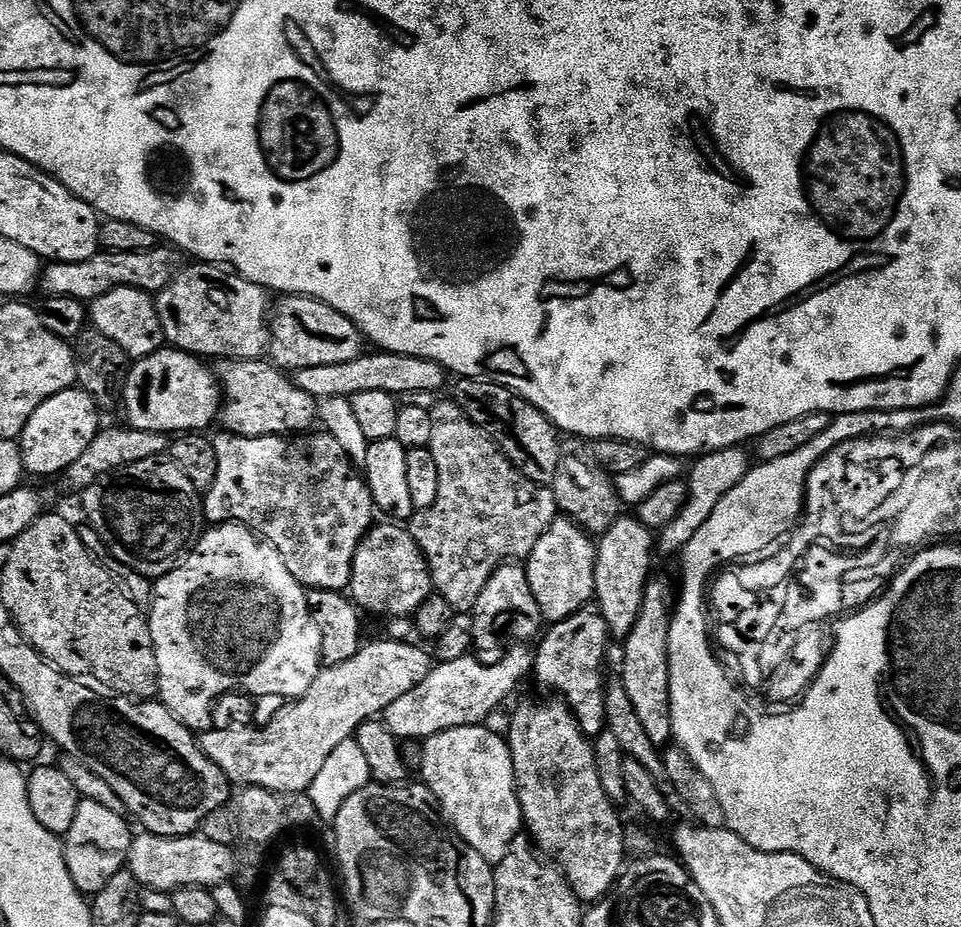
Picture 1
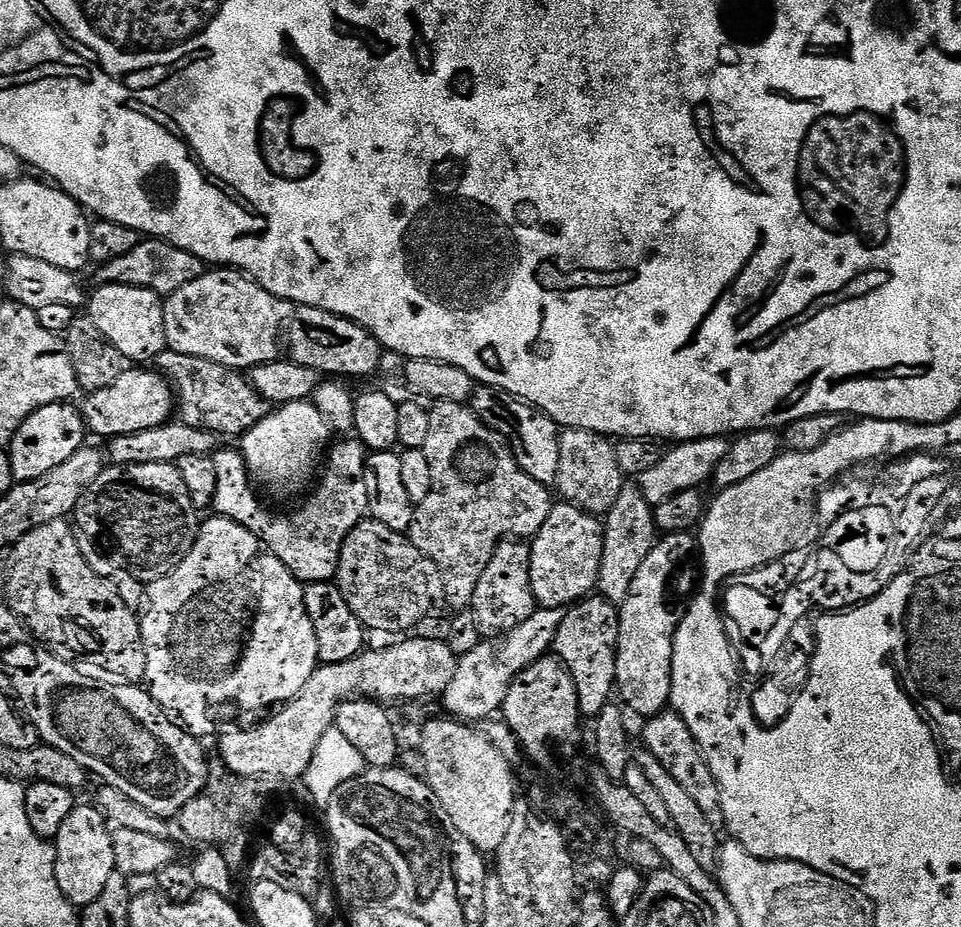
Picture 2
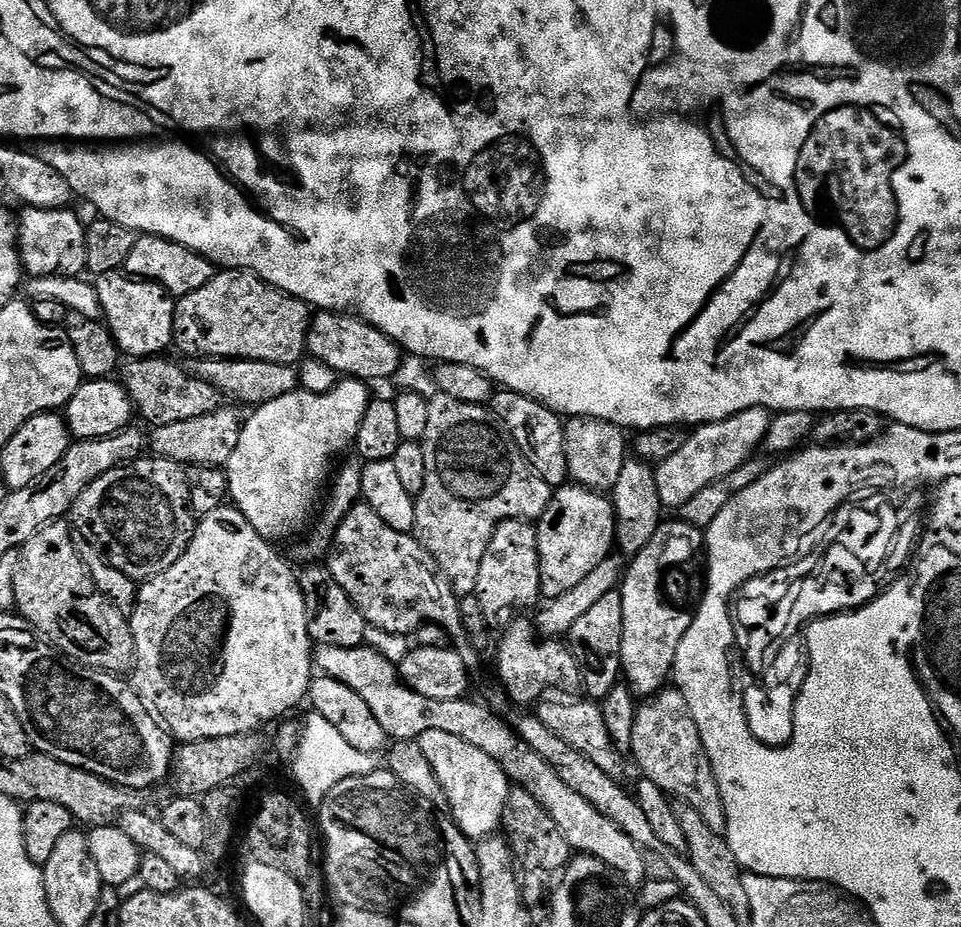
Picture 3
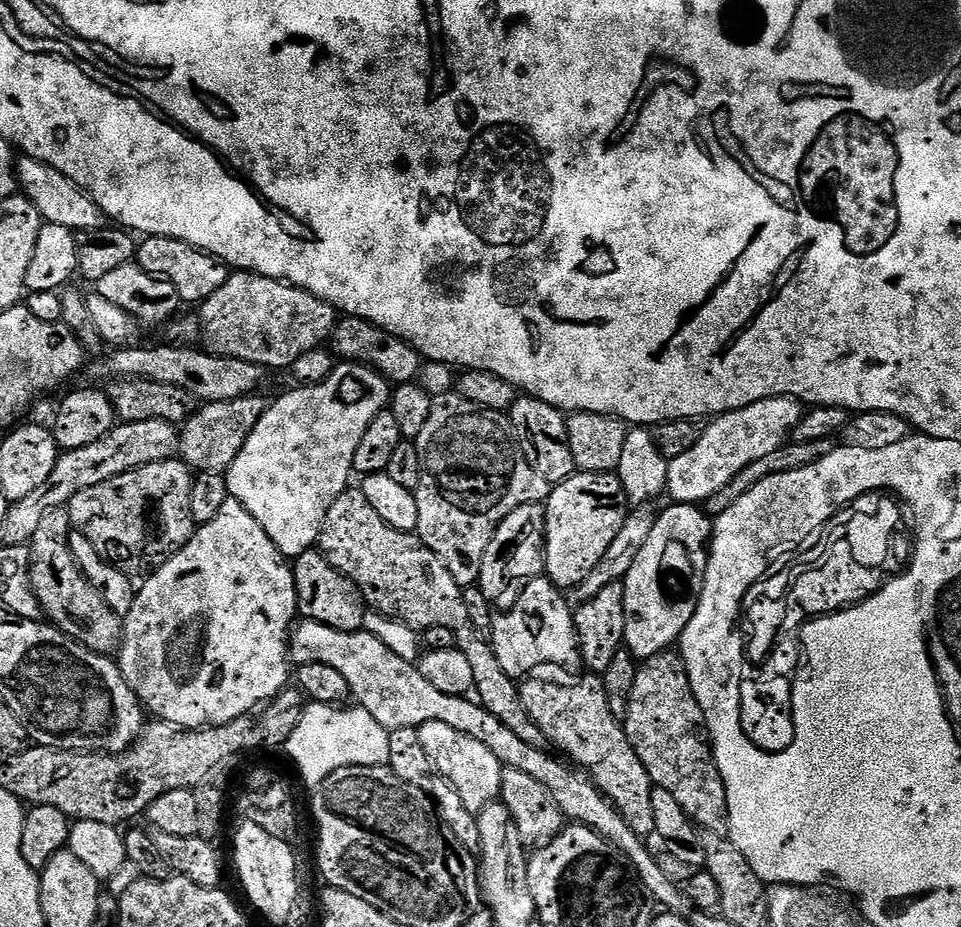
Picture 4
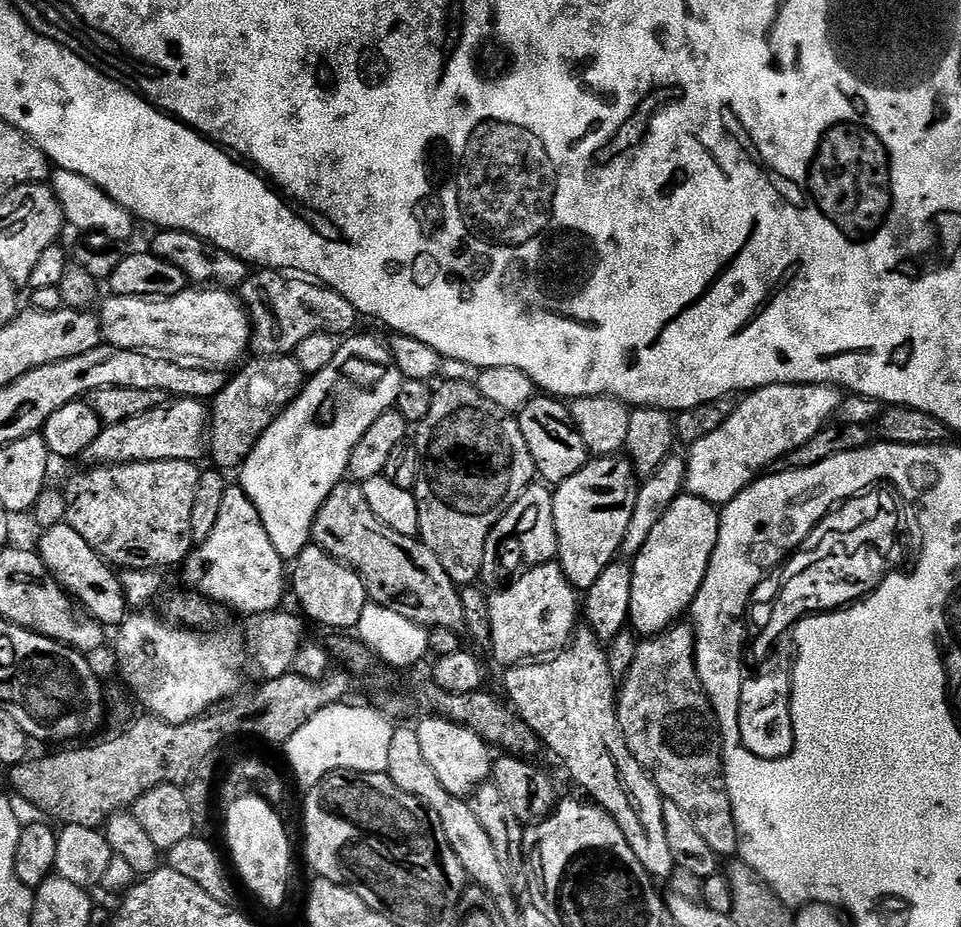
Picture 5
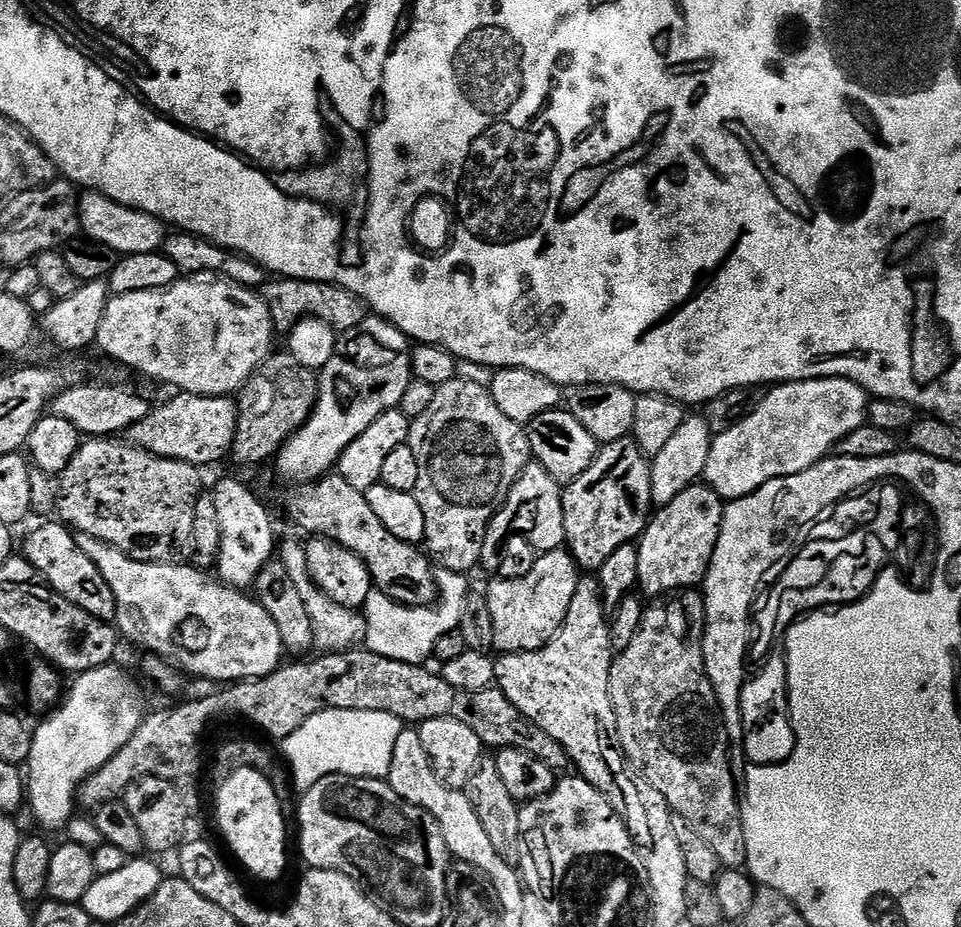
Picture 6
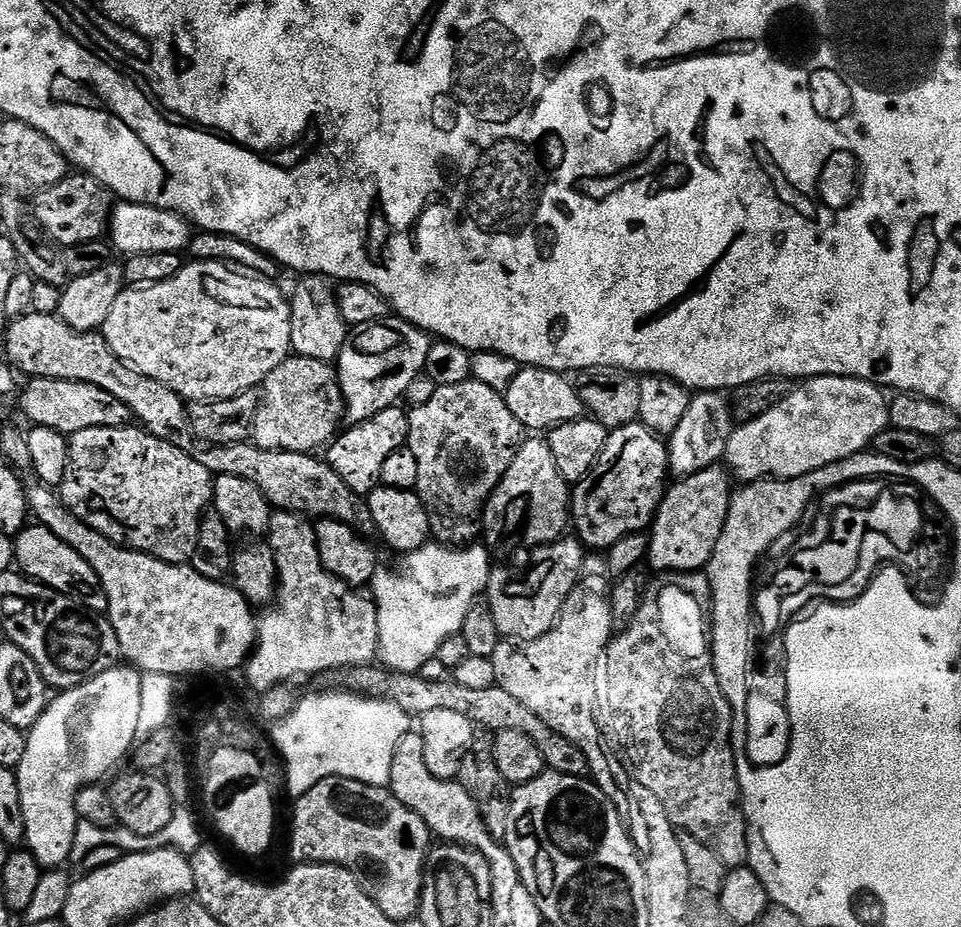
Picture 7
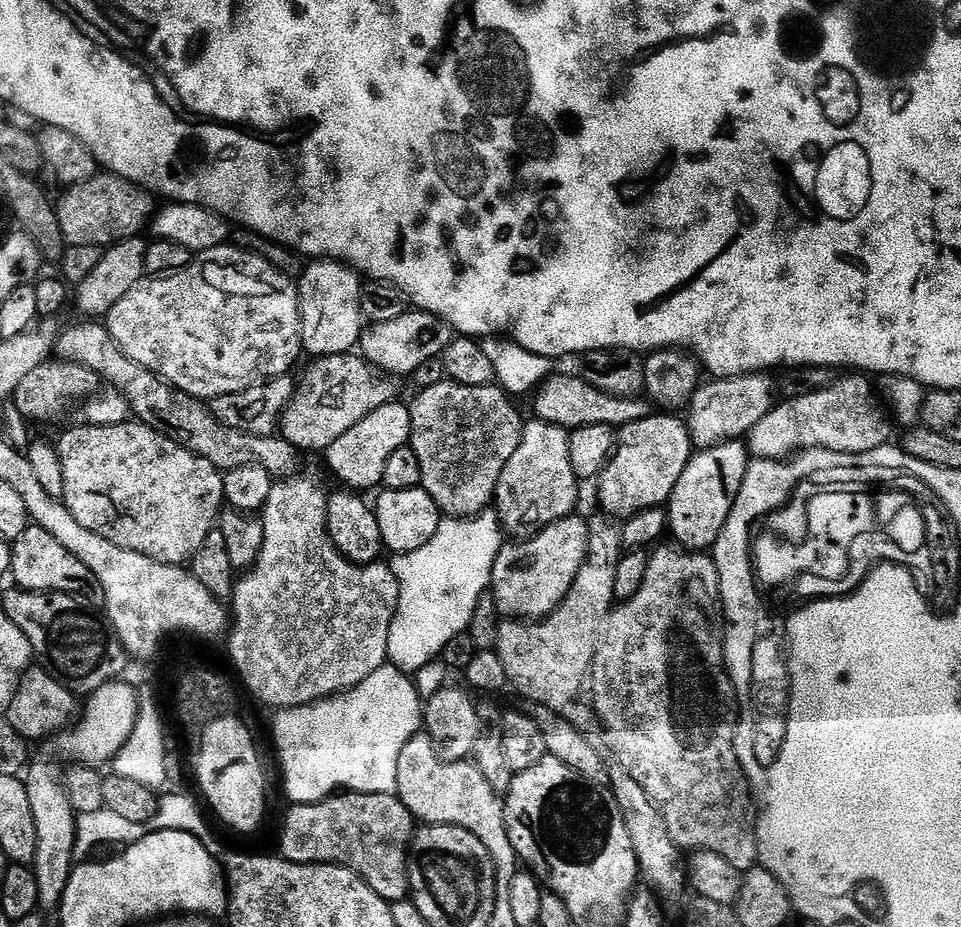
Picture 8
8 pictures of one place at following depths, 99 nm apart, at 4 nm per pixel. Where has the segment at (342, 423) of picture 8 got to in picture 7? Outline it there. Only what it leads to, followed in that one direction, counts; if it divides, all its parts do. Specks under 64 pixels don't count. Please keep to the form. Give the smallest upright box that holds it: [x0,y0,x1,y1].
[250,354,344,454]

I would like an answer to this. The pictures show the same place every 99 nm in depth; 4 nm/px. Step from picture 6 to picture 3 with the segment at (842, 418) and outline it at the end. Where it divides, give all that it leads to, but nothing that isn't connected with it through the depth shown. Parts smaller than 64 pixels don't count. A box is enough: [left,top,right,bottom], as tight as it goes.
[655,408,772,510]

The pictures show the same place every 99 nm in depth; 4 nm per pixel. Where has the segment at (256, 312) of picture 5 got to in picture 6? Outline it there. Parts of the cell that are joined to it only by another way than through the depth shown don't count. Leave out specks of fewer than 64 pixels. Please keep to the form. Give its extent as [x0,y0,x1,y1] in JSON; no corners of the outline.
[262,278,366,334]

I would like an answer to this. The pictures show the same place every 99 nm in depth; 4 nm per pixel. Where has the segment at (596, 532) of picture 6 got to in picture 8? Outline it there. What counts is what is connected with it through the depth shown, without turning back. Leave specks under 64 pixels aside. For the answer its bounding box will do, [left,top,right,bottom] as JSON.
[595,414,694,518]

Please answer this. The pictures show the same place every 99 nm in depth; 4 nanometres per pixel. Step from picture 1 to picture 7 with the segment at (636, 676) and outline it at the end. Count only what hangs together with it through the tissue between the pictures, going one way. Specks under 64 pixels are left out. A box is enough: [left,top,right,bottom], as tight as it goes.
[646,466,734,573]

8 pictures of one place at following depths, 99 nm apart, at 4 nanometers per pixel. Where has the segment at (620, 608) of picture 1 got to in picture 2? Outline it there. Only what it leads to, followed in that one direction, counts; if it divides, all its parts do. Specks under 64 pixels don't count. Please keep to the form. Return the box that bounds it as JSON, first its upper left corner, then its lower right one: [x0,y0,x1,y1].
[599,482,658,606]

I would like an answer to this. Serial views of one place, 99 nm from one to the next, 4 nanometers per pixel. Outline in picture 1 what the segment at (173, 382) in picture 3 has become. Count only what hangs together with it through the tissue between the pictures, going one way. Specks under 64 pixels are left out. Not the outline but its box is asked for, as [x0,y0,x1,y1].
[214,359,318,438]

